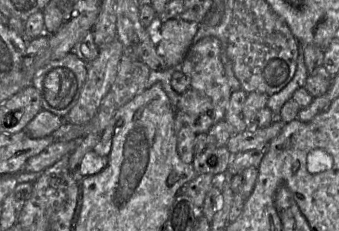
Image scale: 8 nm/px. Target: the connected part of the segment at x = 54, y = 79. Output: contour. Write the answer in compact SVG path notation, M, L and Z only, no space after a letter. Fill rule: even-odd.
M72 52L40 68L32 79L32 86L40 94L42 109L65 117L78 101L86 74L87 63Z

